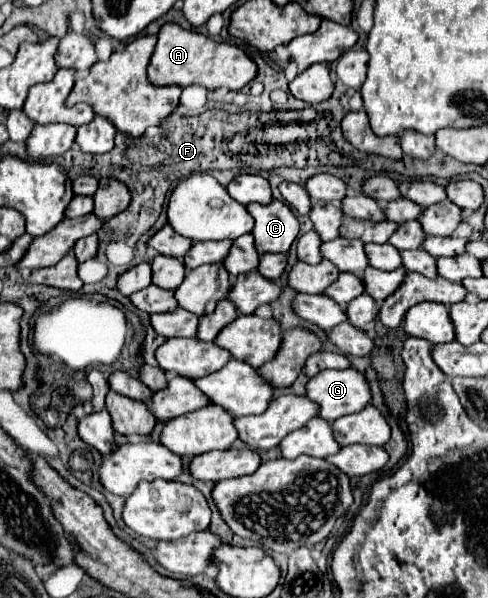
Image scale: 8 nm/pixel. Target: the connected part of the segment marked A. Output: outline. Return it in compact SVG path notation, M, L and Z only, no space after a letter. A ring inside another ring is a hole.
M165 23L157 33L157 47L151 57L147 77L153 85L203 85L205 89L229 87L239 91L257 73L257 65L235 45L217 43L207 35L185 31L177 23Z

